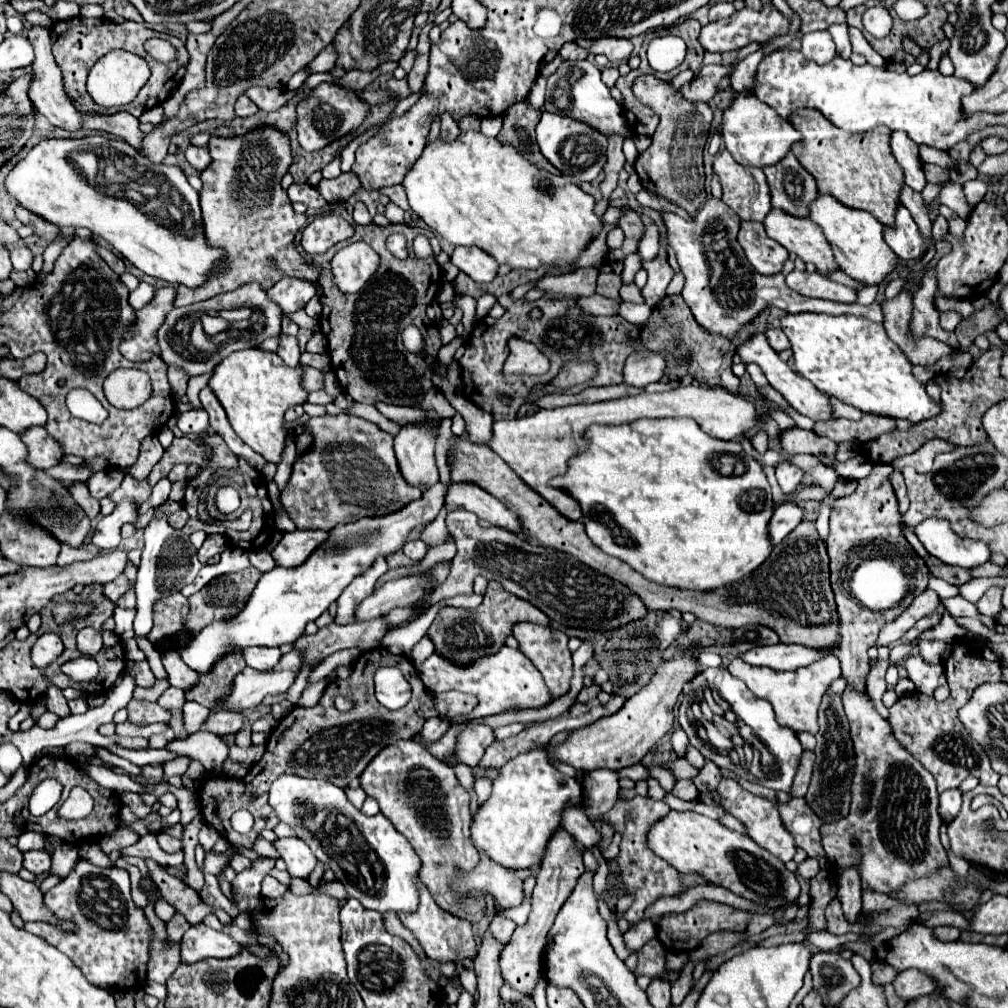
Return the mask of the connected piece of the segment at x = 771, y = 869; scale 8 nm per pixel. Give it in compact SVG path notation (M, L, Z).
M671 810L669 816L653 824L647 844L657 856L677 868L679 874L697 874L713 886L723 886L745 900L767 906L769 912L789 908L799 898L799 882L779 858L765 852L749 836L733 832L717 820L705 818L697 812Z

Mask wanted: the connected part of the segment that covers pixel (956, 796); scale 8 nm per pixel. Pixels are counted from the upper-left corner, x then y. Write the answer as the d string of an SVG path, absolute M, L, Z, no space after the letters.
M959 788L943 792L939 796L939 816L945 824L949 824L957 816L959 808L961 808L961 790Z

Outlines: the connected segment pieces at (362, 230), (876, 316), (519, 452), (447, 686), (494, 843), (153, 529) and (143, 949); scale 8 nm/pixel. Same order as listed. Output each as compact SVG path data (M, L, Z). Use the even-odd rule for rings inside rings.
M389 224L389 226L355 226L355 236L351 240L363 240L381 256L381 266L373 274L371 282L367 282L357 294L343 294L335 282L333 274L329 270L329 254L335 254L343 244L337 244L329 248L323 256L311 258L307 256L301 247L302 231L299 231L294 238L295 246L307 261L314 261L314 264L321 264L325 268L325 276L321 276L323 284L323 296L321 296L321 316L319 316L319 328L327 336L329 342L329 358L333 372L337 376L339 386L343 392L347 392L353 400L363 404L397 404L397 406L417 406L417 402L423 400L423 392L431 388L431 370L429 364L435 362L437 352L441 348L439 330L433 320L425 316L425 308L433 302L435 294L443 286L441 280L441 268L429 258L415 258L409 256L407 260L397 260L387 248L385 238L393 232L403 232L407 240L413 242L415 236L423 234L429 238L433 254L439 254L439 240L429 228L417 228L417 226L405 226L405 224ZM413 324L419 328L423 336L423 352L411 354L401 340L403 330Z
M709 198L705 206L687 218L679 218L675 214L663 214L667 226L667 242L677 254L677 262L681 272L685 274L683 298L691 308L695 320L709 332L733 340L735 334L753 322L767 306L775 306L789 314L799 312L821 312L821 314L857 314L869 318L873 322L883 322L881 306L877 302L869 306L861 304L833 304L829 300L809 300L789 290L785 284L785 276L765 276L753 270L753 266L745 260L743 248L737 242L739 222L741 218L717 198Z
M699 385L685 386L677 390L669 390L663 394L637 394L619 398L613 402L597 402L585 406L565 406L555 410L539 410L533 416L515 418L515 420L497 420L493 422L493 436L485 444L493 452L497 452L509 468L537 494L541 494L549 504L569 520L581 520L579 504L563 494L561 490L549 488L549 478L563 474L567 468L567 460L581 448L585 448L583 430L589 424L623 424L639 418L693 418L703 432L719 440L739 440L743 438L757 422L761 422L761 414L757 406L745 400L741 394L727 392L721 386Z
M501 648L497 654L481 658L473 662L471 666L455 666L449 660L443 660L441 656L433 654L421 664L421 680L423 684L433 692L445 692L445 690L459 690L465 694L475 694L479 698L479 704L473 712L457 716L451 720L451 724L461 724L473 718L485 718L495 716L507 710L523 710L523 708L543 708L551 704L553 696L547 688L541 672L533 666L533 662L519 650L513 648Z
M545 746L529 752L527 756L517 756L509 764L505 764L499 772L499 778L493 782L493 794L487 800L485 806L481 806L471 822L471 836L475 848L489 854L491 860L505 868L531 868L535 864L541 864L545 856L547 842L555 834L557 828L561 828L561 814L567 806L581 806L583 804L583 790L581 782L575 778L569 778L561 774L555 766L547 760Z
M167 500L157 510L161 510L165 516L151 520L151 524L145 528L145 548L135 580L135 594L137 594L137 616L135 616L135 638L147 638L147 634L153 628L153 604L167 596L169 592L177 592L181 588L181 582L191 584L201 568L201 562L197 560L197 548L191 544L189 536L185 532L179 532L167 524L167 518L181 508L179 502Z
M79 860L73 868L73 872L61 880L57 886L45 892L45 904L57 912L61 918L69 918L75 922L75 932L61 932L59 928L53 928L51 924L41 922L27 922L25 930L31 934L37 934L45 938L51 946L55 946L59 952L67 954L73 964L83 972L83 976L95 984L95 986L111 986L113 990L137 990L145 986L147 978L147 962L149 962L149 940L151 940L151 928L141 908L135 908L131 900L129 890L129 872L121 868L97 868L89 864L87 860Z

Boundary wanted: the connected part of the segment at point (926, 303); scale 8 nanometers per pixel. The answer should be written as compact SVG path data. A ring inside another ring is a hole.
M933 268L923 276L921 288L913 294L913 336L933 336L951 348L959 348L955 332L947 332L939 324L939 310L935 308L937 280L933 280Z

